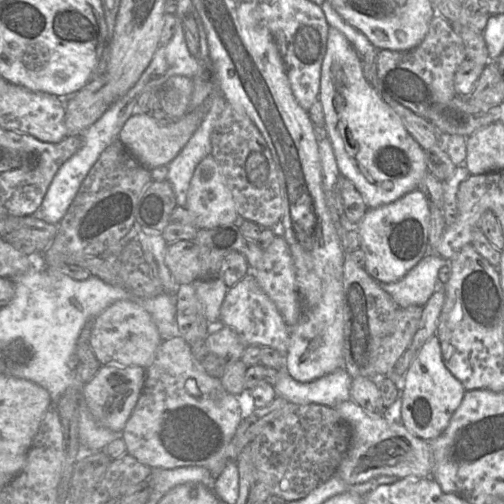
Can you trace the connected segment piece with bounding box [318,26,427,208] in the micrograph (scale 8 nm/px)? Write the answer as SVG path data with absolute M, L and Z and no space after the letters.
M331 26L321 65L318 99L322 103L325 127L339 173L354 184L368 208L377 208L394 202L417 189L427 171L424 150L406 131L399 116L365 80L358 52L338 29Z

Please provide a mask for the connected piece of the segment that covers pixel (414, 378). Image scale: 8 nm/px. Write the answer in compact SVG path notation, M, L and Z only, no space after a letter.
M433 335L423 344L403 376L401 423L414 436L430 442L446 430L464 393L461 382L445 367L439 339Z

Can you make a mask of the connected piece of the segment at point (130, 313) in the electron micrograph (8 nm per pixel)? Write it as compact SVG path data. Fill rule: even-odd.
M120 300L106 308L95 318L89 344L101 365L142 366L152 363L162 344L152 316L135 302Z

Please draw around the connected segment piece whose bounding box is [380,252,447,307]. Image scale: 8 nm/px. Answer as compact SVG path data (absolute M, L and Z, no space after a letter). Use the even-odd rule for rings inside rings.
M429 252L400 280L380 286L400 307L424 306L436 292L438 271L446 263L446 259Z

